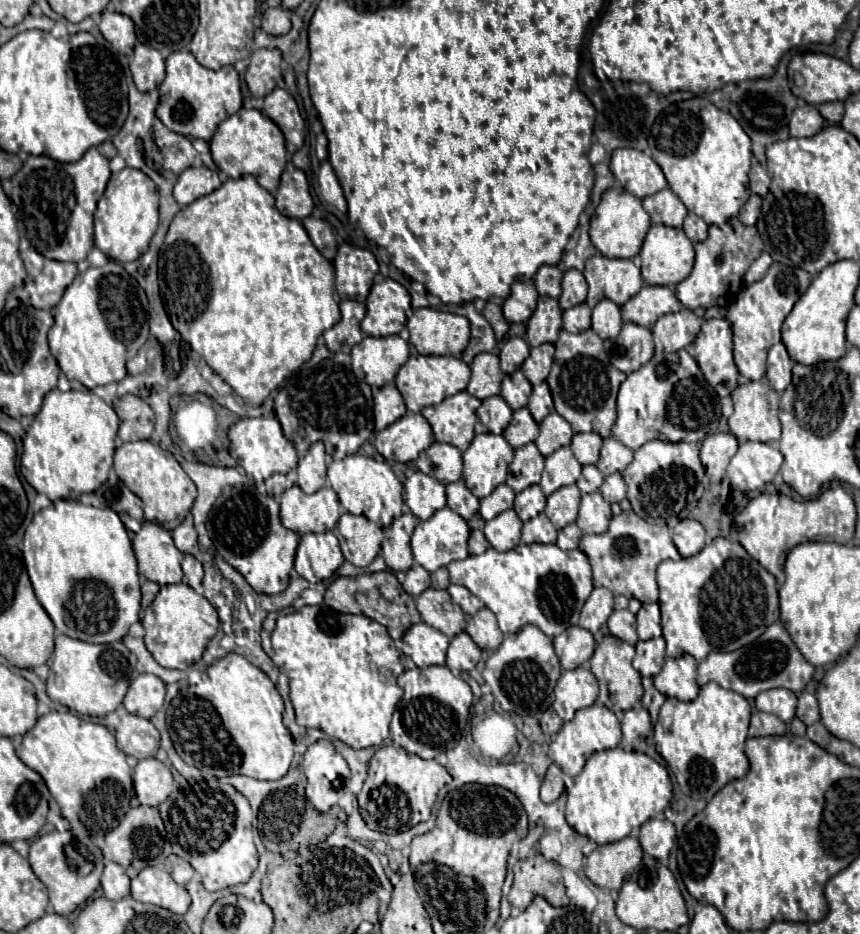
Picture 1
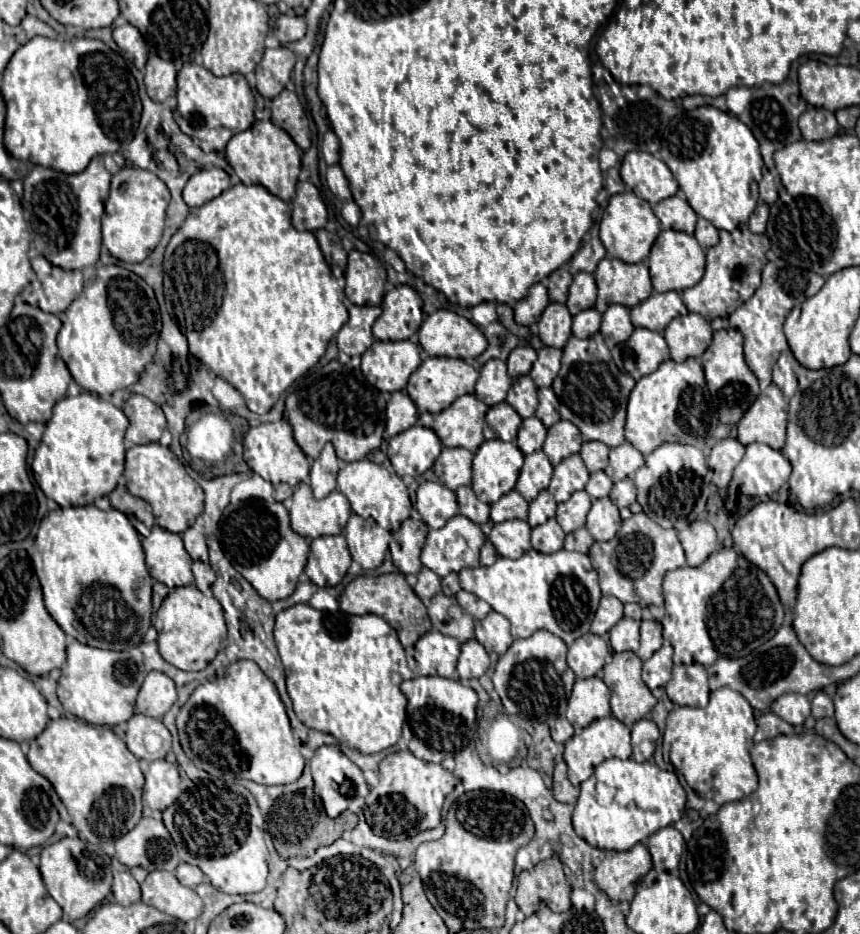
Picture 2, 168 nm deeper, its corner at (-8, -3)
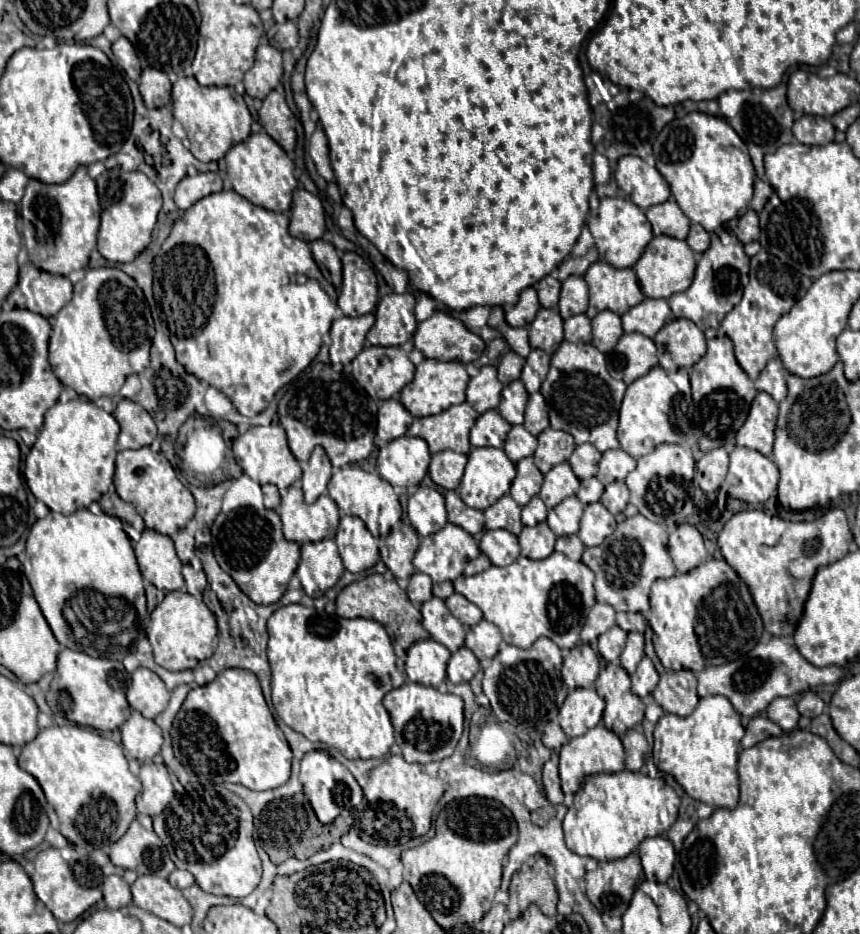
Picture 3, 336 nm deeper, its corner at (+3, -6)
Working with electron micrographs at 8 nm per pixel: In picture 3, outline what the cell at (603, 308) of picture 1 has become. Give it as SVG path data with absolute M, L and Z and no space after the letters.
M610 310L598 312L596 318L592 320L592 344L604 354L616 346L622 334L624 330L620 324L620 316Z

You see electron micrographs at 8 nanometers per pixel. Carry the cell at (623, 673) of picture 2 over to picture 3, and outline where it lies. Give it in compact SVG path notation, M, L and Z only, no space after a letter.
M608 664L602 668L594 688L604 698L604 724L618 736L624 736L630 728L642 722L644 702L630 692L630 676L618 664Z

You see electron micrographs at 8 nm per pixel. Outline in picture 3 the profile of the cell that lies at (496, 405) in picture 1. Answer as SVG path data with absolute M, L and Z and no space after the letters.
M488 410L482 416L478 416L470 432L470 442L472 446L502 448L508 430L510 430L510 424L496 410Z

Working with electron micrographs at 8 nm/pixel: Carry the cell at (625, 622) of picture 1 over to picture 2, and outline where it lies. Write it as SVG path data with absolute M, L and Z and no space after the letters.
M623 617L611 631L609 643L613 651L637 651L639 649L639 621Z

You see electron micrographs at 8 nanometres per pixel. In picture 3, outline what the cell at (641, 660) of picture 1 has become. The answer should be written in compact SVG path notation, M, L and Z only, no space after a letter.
M644 656L636 668L636 672L632 674L632 692L640 698L648 696L658 684L658 672L652 664L652 660L648 656Z

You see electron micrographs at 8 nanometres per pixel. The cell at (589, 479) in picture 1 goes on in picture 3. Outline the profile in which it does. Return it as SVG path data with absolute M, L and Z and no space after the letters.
M588 478L588 480L582 480L580 490L578 490L576 496L578 496L584 504L592 504L592 502L598 502L598 500L600 500L602 490L604 490L604 486L602 486L596 478Z

